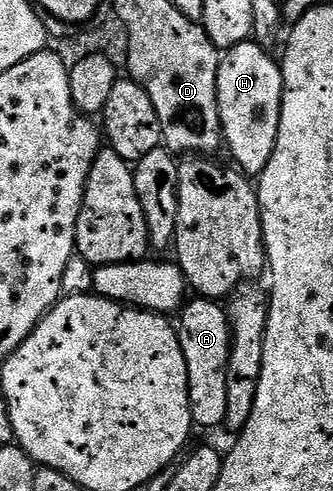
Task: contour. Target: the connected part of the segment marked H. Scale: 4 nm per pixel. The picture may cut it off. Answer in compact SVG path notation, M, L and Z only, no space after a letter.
M248 40L237 44L232 50L222 55L217 72L217 100L223 125L223 140L226 149L231 149L231 154L235 157L234 165L248 176L262 174L277 144L277 132L281 120L281 100L283 99L283 71L280 63L276 59L274 62L271 58L274 57L268 51L261 49L253 40Z

